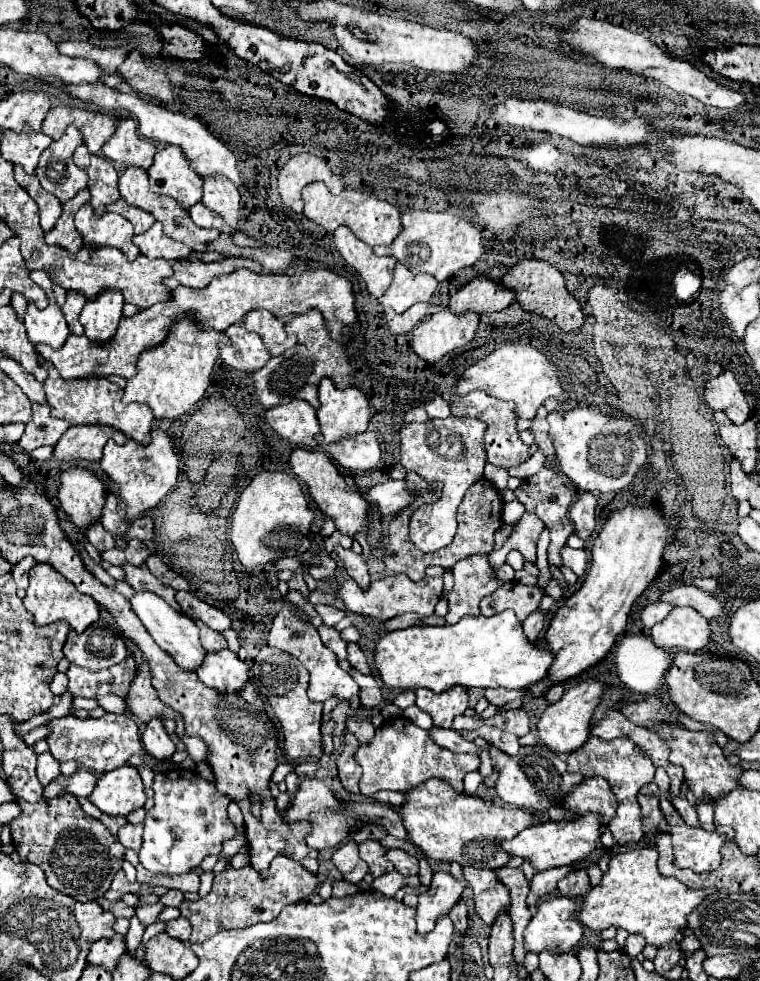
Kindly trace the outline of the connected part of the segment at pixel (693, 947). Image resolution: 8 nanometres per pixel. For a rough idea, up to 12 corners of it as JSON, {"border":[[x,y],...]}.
{"border":[[686,930],[682,944],[684,956],[702,948],[694,932]]}

